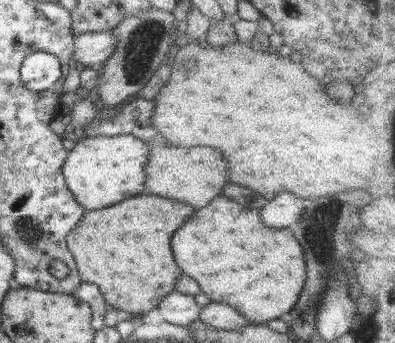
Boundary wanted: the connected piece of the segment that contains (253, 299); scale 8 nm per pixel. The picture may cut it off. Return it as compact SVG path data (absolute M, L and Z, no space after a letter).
M221 195L215 196L207 206L195 210L187 218L187 222L173 232L171 252L181 272L193 278L199 290L211 302L225 302L233 306L243 318L255 325L261 325L267 320L287 314L297 302L297 296L303 289L306 279L303 250L289 230L265 228L259 220L257 210L241 208L239 204L233 204L231 200Z

